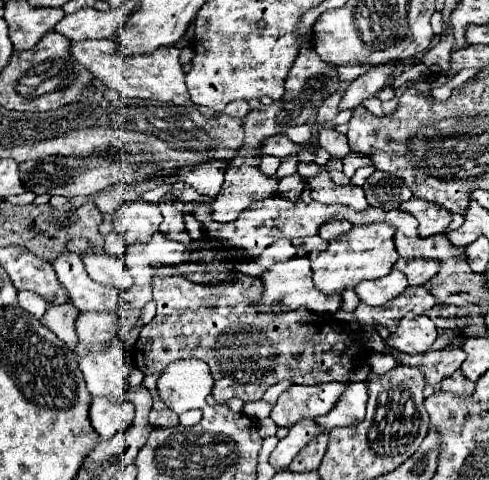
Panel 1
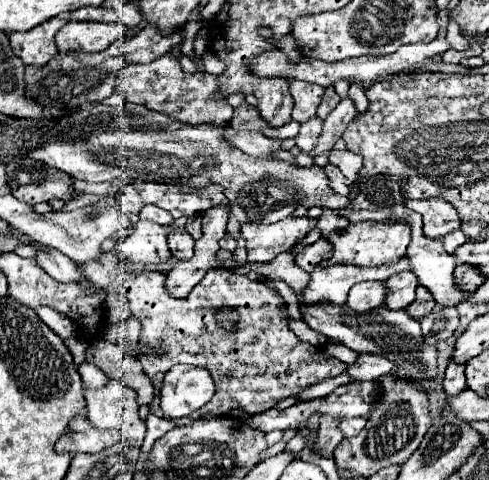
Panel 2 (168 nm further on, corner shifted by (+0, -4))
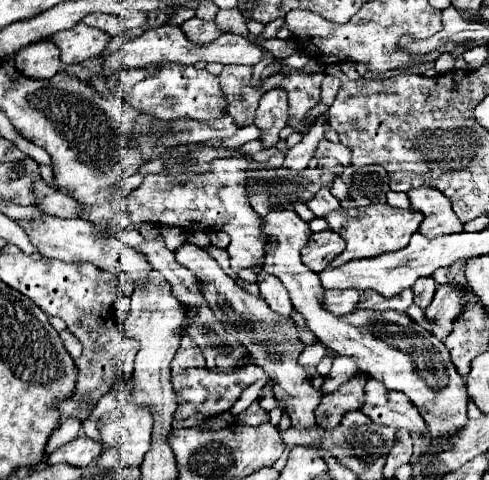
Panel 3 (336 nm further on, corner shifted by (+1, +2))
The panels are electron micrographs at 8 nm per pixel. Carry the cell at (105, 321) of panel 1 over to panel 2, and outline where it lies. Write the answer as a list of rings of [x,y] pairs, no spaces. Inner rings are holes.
[[[84,362],[84,364],[78,368],[78,372],[80,372],[80,376],[82,376],[82,380],[84,380],[86,386],[94,386],[94,388],[98,388],[98,386],[104,386],[104,384],[108,382],[106,374],[104,374],[100,368],[90,366],[88,362]]]

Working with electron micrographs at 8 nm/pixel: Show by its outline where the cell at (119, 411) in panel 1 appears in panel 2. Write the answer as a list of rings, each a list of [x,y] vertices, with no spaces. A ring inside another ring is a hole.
[[[80,414],[70,422],[64,436],[54,446],[54,450],[58,454],[62,454],[62,452],[68,452],[68,454],[80,454],[80,452],[98,454],[98,452],[106,450],[106,446],[110,448],[120,440],[120,430],[106,430],[106,432],[96,430],[90,424],[90,420]]]

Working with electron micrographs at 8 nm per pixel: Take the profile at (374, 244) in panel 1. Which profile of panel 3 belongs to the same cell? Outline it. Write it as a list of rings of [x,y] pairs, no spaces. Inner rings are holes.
[[[373,204],[369,208],[359,208],[359,210],[331,212],[327,216],[327,224],[347,244],[347,248],[337,258],[331,260],[331,266],[337,266],[337,264],[343,264],[345,260],[375,258],[375,256],[379,256],[383,252],[393,252],[393,250],[405,248],[405,244],[409,244],[411,234],[417,232],[417,228],[421,224],[421,212],[391,208],[387,204]]]

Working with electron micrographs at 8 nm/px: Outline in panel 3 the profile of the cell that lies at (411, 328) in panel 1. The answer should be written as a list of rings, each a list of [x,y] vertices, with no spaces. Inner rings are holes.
[[[337,356],[333,360],[333,368],[329,372],[329,376],[325,376],[325,382],[321,386],[321,390],[325,394],[329,392],[335,392],[341,384],[349,382],[355,374],[357,374],[357,360],[353,356]]]

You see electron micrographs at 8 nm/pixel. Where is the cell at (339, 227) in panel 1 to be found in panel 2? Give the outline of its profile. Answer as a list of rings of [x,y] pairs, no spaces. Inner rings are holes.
[[[326,208],[326,210],[322,212],[322,216],[318,218],[318,228],[322,230],[322,236],[324,236],[324,238],[328,238],[328,234],[334,232],[334,230],[346,228],[348,224],[350,224],[350,222],[348,222],[346,218],[342,218],[342,216],[338,214],[338,210],[330,210],[330,208]]]

